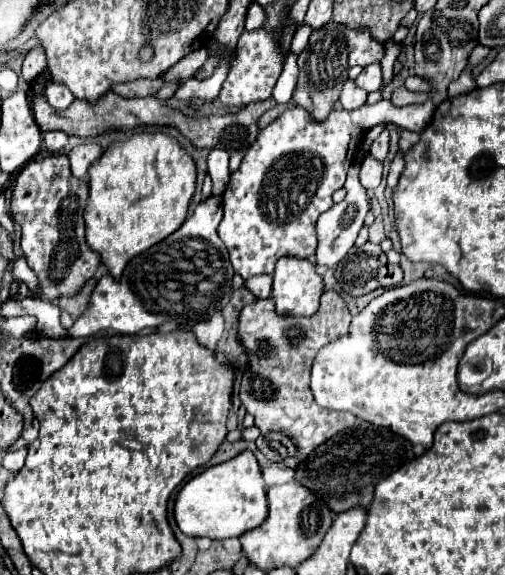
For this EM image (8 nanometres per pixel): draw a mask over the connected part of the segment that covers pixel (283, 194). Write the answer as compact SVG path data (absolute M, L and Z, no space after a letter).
M381 99L379 103L363 105L353 111L333 109L325 121L315 121L307 109L289 107L265 129L261 129L255 143L247 149L239 169L231 175L231 181L223 193L223 221L219 225L219 237L229 251L235 273L239 273L243 279L249 279L253 275L273 273L275 263L281 257L313 259L313 253L317 249L317 217L333 207L331 195L343 187L347 169L351 167L353 157L359 149L359 141L365 137L365 133L379 123L395 123L403 129L421 133L421 129L429 125L433 111L435 105L431 99L421 105L407 107L397 107L391 101Z

